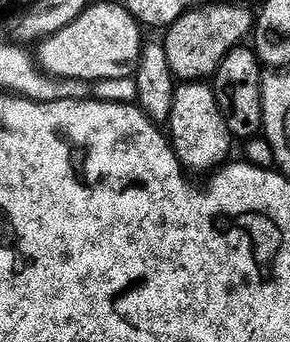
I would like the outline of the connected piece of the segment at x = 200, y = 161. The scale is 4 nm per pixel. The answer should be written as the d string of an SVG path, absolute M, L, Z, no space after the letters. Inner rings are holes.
M184 83L177 88L170 122L170 144L176 158L189 174L219 170L229 160L234 138L226 127L216 102L213 86L208 83ZM228 157L228 158L227 158ZM212 169L212 170L211 170Z

